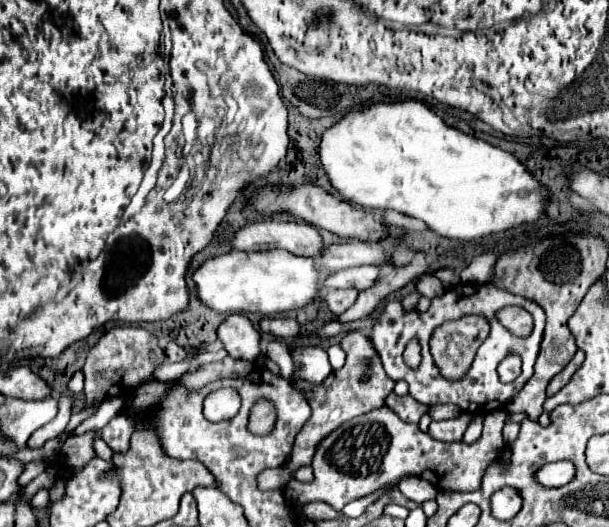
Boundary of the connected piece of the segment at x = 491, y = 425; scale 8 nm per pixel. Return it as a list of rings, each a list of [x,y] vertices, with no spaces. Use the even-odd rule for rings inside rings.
[[[387,406],[371,410],[351,422],[333,430],[319,448],[315,448],[315,458],[311,460],[313,480],[299,482],[291,480],[285,488],[285,496],[293,504],[307,504],[313,500],[327,502],[335,510],[341,510],[347,502],[369,496],[371,492],[383,488],[395,488],[403,476],[419,476],[433,486],[447,492],[473,492],[479,490],[483,474],[487,466],[499,458],[499,438],[501,450],[505,448],[501,430],[507,420],[505,410],[493,410],[485,416],[483,436],[473,442],[439,442],[429,436],[429,432],[421,432],[417,424],[409,424]]]

